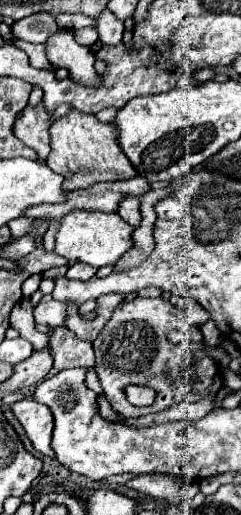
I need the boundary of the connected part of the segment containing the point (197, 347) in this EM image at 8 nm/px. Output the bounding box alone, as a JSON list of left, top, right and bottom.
[93,298,223,418]

